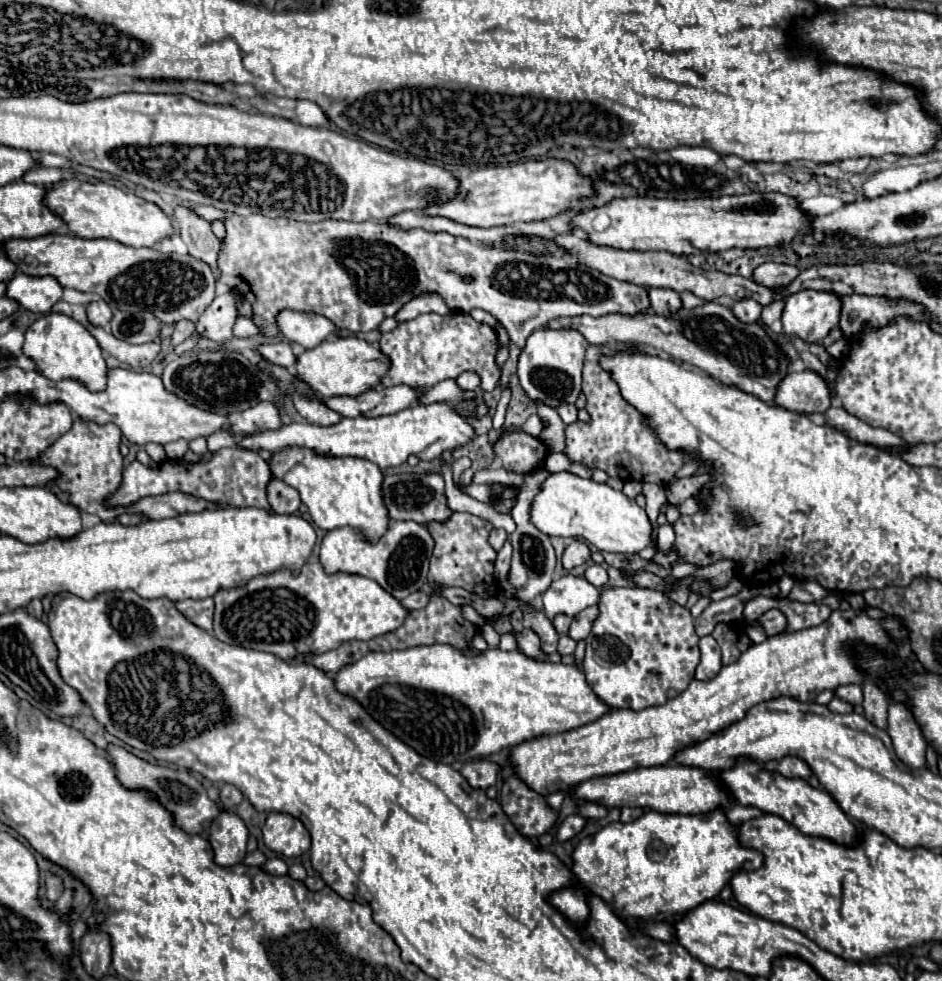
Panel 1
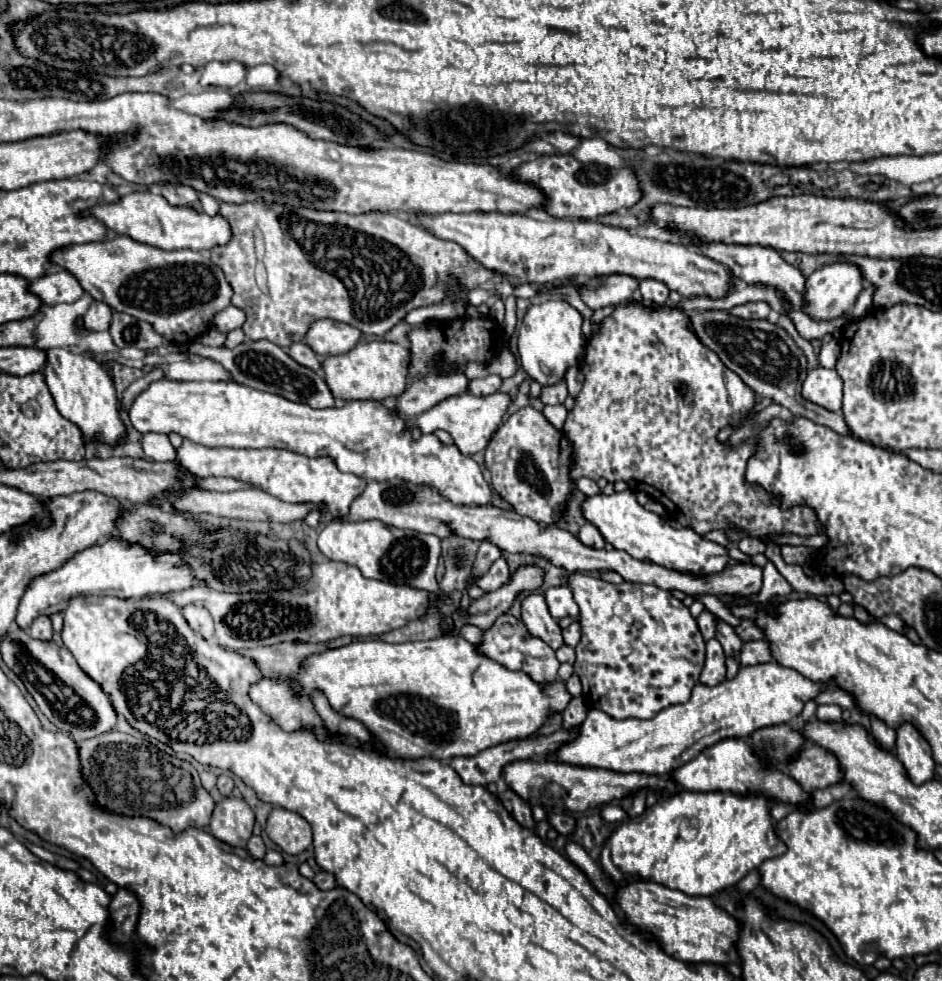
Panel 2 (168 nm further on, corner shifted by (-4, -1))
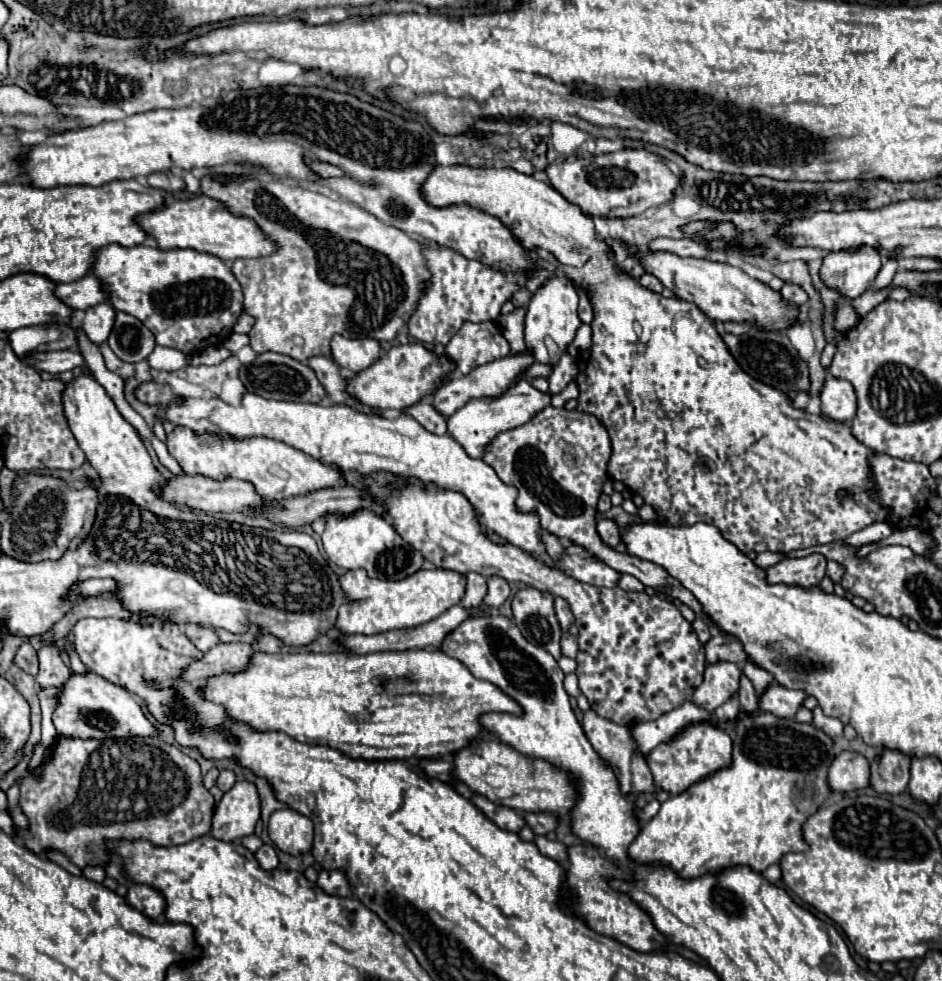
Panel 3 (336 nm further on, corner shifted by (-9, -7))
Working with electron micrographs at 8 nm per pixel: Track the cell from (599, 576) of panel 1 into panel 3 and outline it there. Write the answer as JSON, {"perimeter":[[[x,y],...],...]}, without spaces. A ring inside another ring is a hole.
{"perimeter":[[[624,574],[624,576],[620,578],[618,586],[620,586],[622,590],[626,590],[626,592],[644,592],[644,590],[646,590],[646,586],[644,586],[638,578],[634,578],[634,576],[630,576],[630,574]]]}

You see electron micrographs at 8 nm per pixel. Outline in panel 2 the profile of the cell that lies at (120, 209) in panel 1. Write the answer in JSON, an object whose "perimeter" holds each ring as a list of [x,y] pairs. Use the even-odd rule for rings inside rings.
{"perimeter":[[[133,192],[127,196],[121,196],[117,202],[111,204],[95,204],[93,208],[87,208],[81,212],[81,216],[93,216],[109,232],[125,234],[141,244],[149,244],[161,250],[211,250],[217,244],[227,244],[231,238],[231,228],[225,222],[223,216],[207,216],[205,212],[199,212],[195,208],[183,208],[183,206],[171,206],[161,194],[153,192]]]}

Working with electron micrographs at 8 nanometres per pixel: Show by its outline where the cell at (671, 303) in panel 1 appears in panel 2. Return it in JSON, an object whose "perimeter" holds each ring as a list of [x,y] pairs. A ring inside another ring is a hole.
{"perimeter":[[[641,280],[639,292],[641,292],[643,300],[655,302],[655,304],[665,304],[669,298],[669,288],[659,280]]]}

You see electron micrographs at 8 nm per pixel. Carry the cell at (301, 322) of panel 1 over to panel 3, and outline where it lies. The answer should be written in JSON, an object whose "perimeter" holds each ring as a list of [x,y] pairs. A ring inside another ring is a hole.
{"perimeter":[[[342,336],[332,338],[332,358],[344,370],[354,374],[366,370],[380,358],[380,342],[374,338],[348,340]]]}

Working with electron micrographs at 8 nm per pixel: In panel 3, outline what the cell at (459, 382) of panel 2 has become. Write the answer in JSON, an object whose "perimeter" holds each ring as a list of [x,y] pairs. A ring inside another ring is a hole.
{"perimeter":[[[530,350],[522,352],[522,354],[508,354],[500,360],[494,360],[494,362],[488,362],[484,366],[478,366],[474,368],[470,374],[466,376],[458,376],[458,378],[452,378],[450,382],[442,384],[436,394],[434,394],[434,408],[442,414],[442,416],[452,416],[456,410],[460,410],[466,402],[474,400],[474,398],[496,398],[500,394],[504,394],[512,384],[516,384],[522,376],[522,372],[526,372],[530,366],[534,364],[534,356],[530,354]]]}

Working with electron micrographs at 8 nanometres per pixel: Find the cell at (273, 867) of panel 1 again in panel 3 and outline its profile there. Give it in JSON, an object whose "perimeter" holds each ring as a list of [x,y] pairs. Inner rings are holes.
{"perimeter":[[[260,846],[254,856],[258,858],[258,864],[264,870],[274,870],[278,866],[278,856],[276,856],[276,852],[274,852],[272,846]]]}

